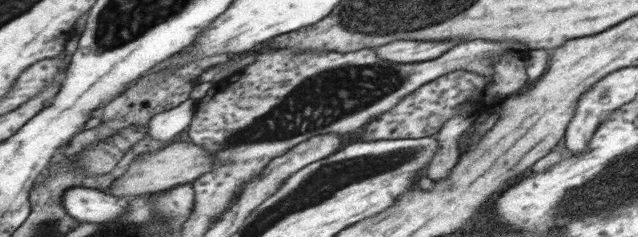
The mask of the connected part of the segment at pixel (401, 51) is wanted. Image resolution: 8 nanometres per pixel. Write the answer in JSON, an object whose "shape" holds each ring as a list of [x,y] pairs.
{"shape":[[[397,40],[397,44],[379,46],[381,56],[385,60],[393,60],[395,64],[411,64],[411,62],[425,62],[439,58],[443,52],[453,48],[457,40],[441,42],[417,42],[417,40]]]}

